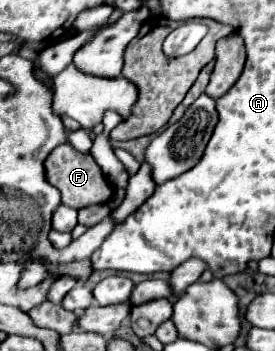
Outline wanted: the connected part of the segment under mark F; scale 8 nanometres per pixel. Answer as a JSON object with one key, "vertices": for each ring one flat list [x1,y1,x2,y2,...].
{"vertices":[[68,142,50,152,50,156,44,162,44,168,46,168,46,180,60,190,62,204,66,204,66,206,80,210,80,208,86,208,92,204,106,204,114,196,114,186,104,178,100,166,94,162,94,158,90,154,80,154]]}

